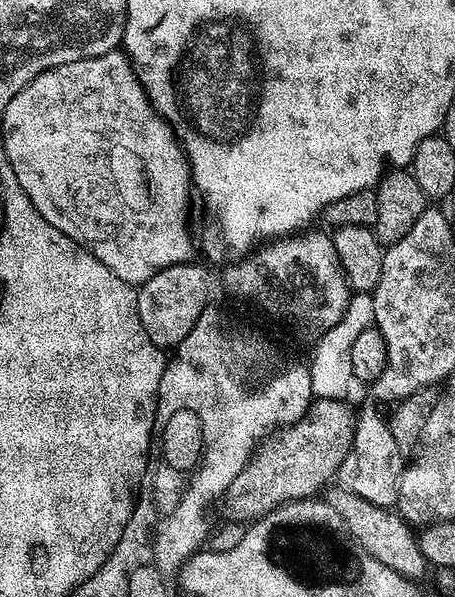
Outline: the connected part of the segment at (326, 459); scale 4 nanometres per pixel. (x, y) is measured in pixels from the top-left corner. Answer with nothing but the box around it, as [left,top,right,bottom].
[221,398,356,524]

